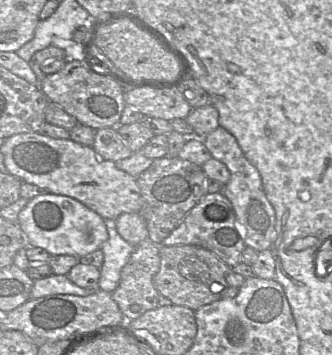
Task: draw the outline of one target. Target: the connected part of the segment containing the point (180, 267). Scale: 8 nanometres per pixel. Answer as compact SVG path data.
M195 245L160 246L160 268L154 277L159 293L174 305L184 306L193 311L223 299L227 288L227 273L232 268L215 253Z

